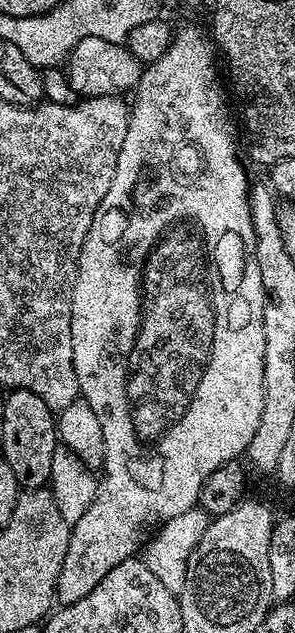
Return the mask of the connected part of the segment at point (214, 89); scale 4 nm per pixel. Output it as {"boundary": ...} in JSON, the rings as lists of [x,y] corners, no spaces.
{"boundary":[[[183,29],[180,33],[178,30],[171,38],[169,51],[165,51],[165,55],[161,55],[161,59],[150,62],[140,72],[139,83],[133,90],[135,102],[132,100],[129,105],[125,143],[121,147],[121,155],[117,155],[117,171],[113,175],[113,183],[109,183],[109,191],[105,191],[105,199],[101,199],[101,203],[95,212],[93,223],[89,227],[89,235],[81,247],[79,274],[75,280],[73,299],[71,300],[73,367],[77,371],[77,383],[79,384],[82,400],[87,401],[89,407],[93,407],[93,415],[97,415],[97,419],[101,423],[101,435],[105,435],[105,459],[103,460],[101,476],[98,478],[95,487],[95,494],[85,511],[85,515],[81,515],[81,519],[77,519],[71,525],[69,551],[65,551],[65,563],[61,563],[61,575],[57,579],[57,587],[55,588],[55,595],[60,606],[72,605],[77,603],[77,599],[85,599],[85,595],[89,595],[89,591],[93,591],[93,587],[97,587],[97,583],[101,583],[101,579],[105,579],[105,575],[109,575],[109,571],[113,571],[113,567],[117,567],[117,563],[132,560],[138,554],[135,552],[138,549],[140,552],[144,548],[145,542],[152,531],[158,530],[163,522],[176,520],[182,513],[187,513],[196,508],[199,504],[199,492],[205,483],[205,479],[209,479],[209,475],[213,475],[213,471],[217,471],[217,467],[242,458],[246,454],[249,443],[253,441],[253,435],[257,431],[257,423],[261,423],[261,407],[265,401],[265,303],[267,302],[267,296],[265,295],[265,287],[261,283],[261,271],[255,263],[252,250],[249,248],[249,242],[255,235],[253,223],[251,222],[249,180],[247,181],[247,173],[243,170],[242,163],[239,162],[239,149],[235,146],[235,129],[231,126],[231,109],[227,106],[227,97],[223,94],[222,87],[219,86],[219,73],[215,70],[217,49],[213,44],[212,38],[204,30],[203,33],[199,29]]]}

